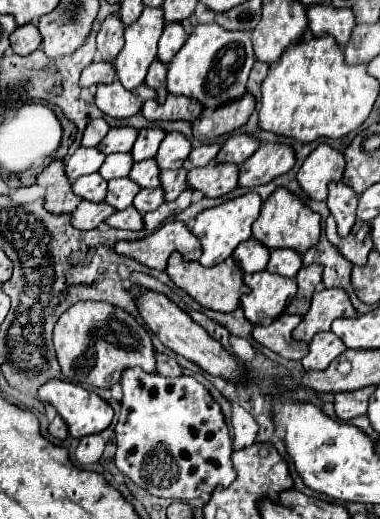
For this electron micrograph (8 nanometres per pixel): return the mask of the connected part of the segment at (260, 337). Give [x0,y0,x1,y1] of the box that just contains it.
[253,314,309,360]

